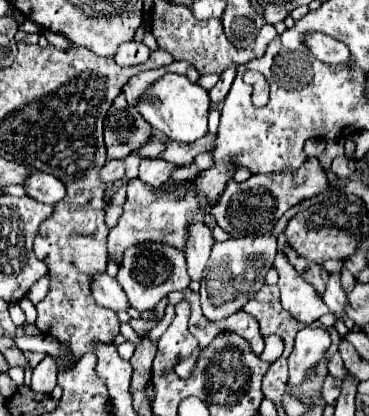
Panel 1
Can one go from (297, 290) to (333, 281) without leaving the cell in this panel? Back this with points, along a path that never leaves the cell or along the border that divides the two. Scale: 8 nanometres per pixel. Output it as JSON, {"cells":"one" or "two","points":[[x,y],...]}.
{"cells":"two","points":[[321,294],[324,303],[330,308],[330,311],[334,312],[340,319]]}

